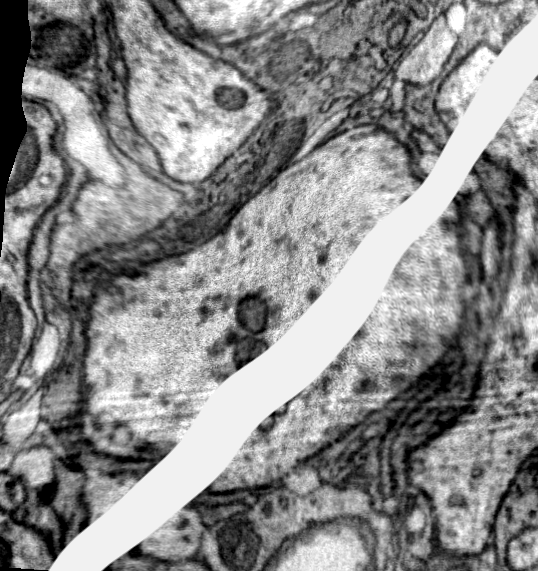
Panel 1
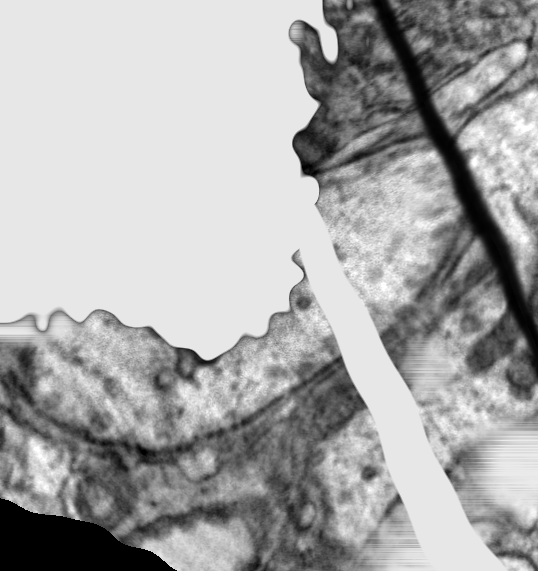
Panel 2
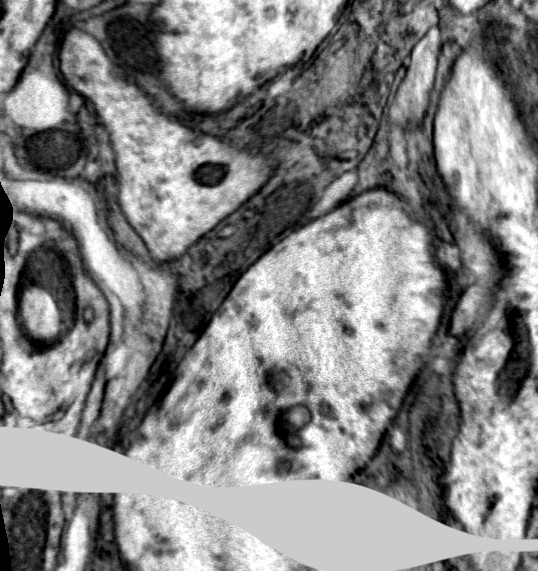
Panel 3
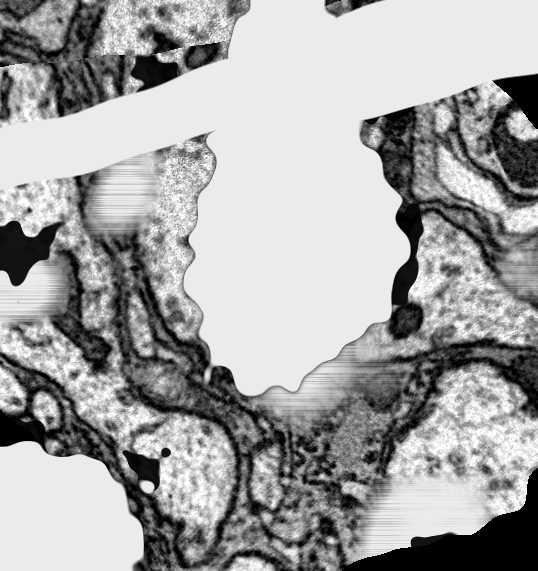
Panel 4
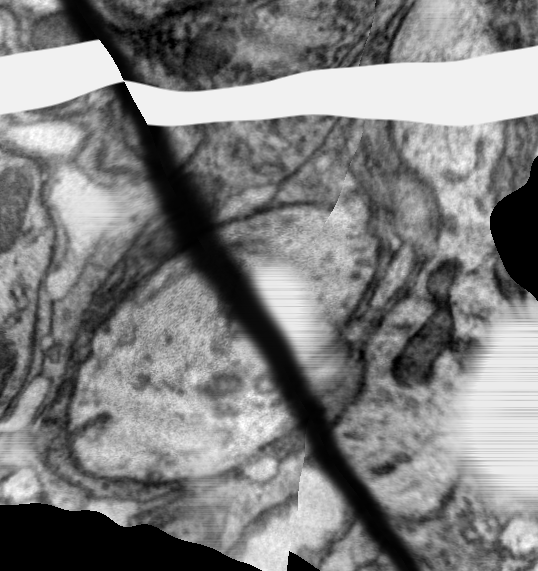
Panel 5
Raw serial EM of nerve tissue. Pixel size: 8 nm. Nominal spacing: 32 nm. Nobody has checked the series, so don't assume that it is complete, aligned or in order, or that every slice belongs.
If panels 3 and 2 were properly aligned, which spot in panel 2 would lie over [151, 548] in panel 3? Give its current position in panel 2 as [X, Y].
[61, 349]

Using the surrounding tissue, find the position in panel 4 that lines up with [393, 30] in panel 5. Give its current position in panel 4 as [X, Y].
[242, 463]

